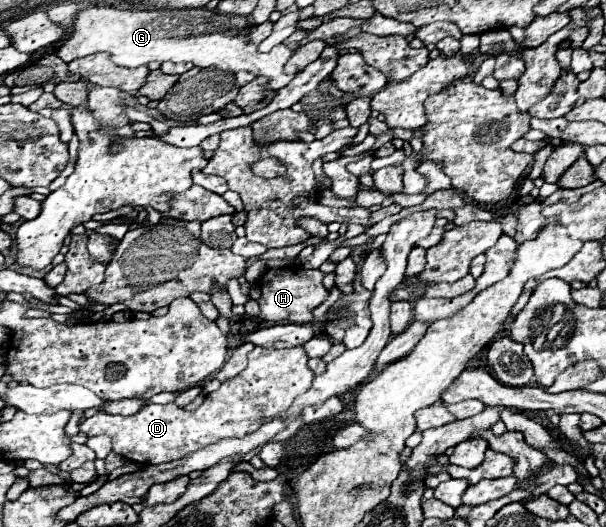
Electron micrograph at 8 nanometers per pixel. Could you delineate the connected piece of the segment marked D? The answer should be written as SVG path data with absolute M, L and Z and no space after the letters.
M303 346L283 350L253 348L247 354L247 360L249 364L243 372L225 380L221 388L205 396L203 404L193 412L179 408L175 402L163 406L147 404L133 416L111 416L97 412L95 416L81 422L79 428L87 436L107 434L113 442L113 452L141 466L179 460L185 454L211 444L213 440L247 436L261 426L257 424L261 416L277 416L277 412L285 412L285 408L289 408L313 380Z

